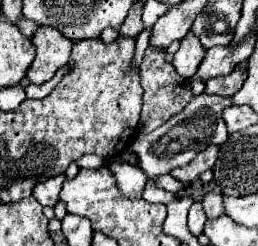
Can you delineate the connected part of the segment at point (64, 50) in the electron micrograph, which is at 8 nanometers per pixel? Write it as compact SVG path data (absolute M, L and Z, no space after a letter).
M39 27L31 37L31 43L37 49L37 57L27 71L27 79L35 85L43 85L67 65L73 41L53 27Z

